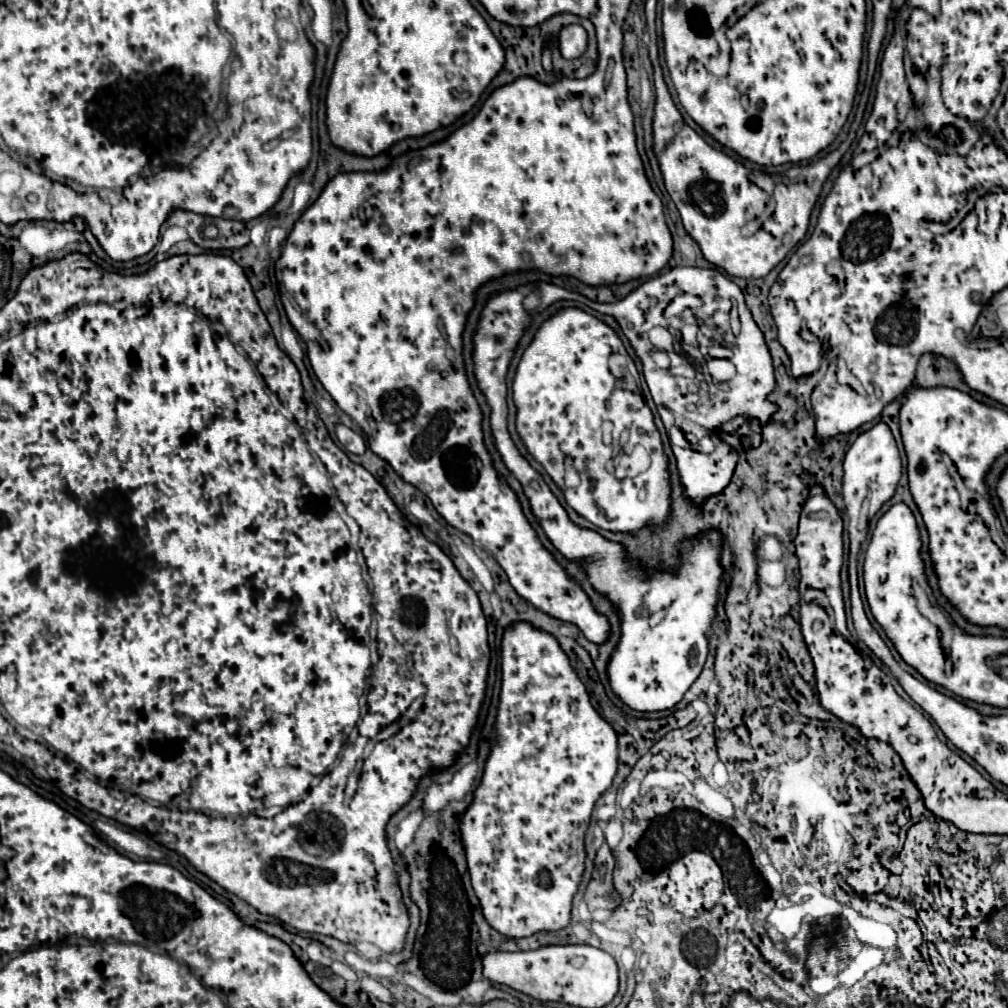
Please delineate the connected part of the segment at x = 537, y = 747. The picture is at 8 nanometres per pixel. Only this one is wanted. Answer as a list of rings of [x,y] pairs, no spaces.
[[[514,623],[510,629],[506,629],[502,639],[502,693],[500,693],[500,705],[498,705],[498,717],[496,717],[496,731],[498,731],[498,745],[492,747],[492,753],[486,761],[484,777],[474,791],[474,801],[464,813],[462,821],[462,833],[464,833],[464,849],[468,857],[468,871],[472,877],[472,887],[476,889],[476,895],[482,905],[482,913],[486,921],[502,935],[506,937],[528,937],[536,931],[556,931],[570,923],[570,907],[572,897],[578,889],[580,877],[584,873],[584,835],[590,823],[590,813],[598,797],[612,785],[612,779],[616,775],[618,767],[618,743],[614,729],[596,713],[596,709],[590,705],[586,687],[570,667],[570,661],[566,653],[560,649],[558,641],[544,631],[534,629],[528,623]]]

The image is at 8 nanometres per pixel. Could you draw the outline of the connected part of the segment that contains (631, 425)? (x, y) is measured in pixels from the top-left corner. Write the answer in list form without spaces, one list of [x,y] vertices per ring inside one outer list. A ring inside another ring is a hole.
[[[580,307],[558,309],[538,327],[530,345],[524,349],[512,383],[512,399],[516,405],[516,431],[520,439],[528,453],[562,489],[566,503],[600,529],[612,533],[636,533],[642,527],[668,525],[672,509],[670,469],[660,431],[642,393],[618,385],[618,377],[610,371],[608,359],[614,353],[626,357],[630,375],[638,379],[640,375],[632,357],[610,325]],[[622,419],[628,429],[626,447],[636,443],[644,445],[650,451],[652,467],[634,479],[618,481],[610,465],[612,445],[604,445],[600,425],[612,421],[612,435],[618,443]],[[566,459],[572,461],[574,471],[582,477],[582,485],[576,489],[564,487]]]

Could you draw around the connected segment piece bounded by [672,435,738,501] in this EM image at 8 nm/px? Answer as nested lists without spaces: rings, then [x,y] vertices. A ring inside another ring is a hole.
[[[714,435],[712,441],[718,445],[712,453],[672,446],[684,491],[694,501],[702,501],[714,493],[720,493],[728,485],[736,467],[738,455],[722,453],[722,441],[718,435]]]

